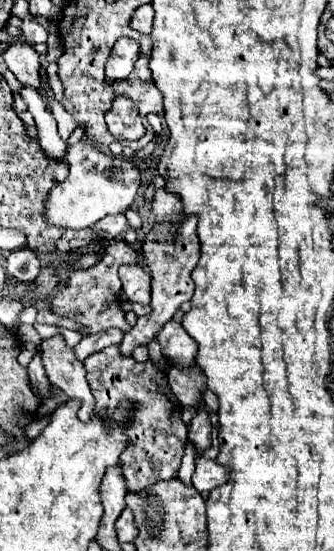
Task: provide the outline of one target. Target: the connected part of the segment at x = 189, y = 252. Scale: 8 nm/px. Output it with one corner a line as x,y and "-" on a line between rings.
187,217
179,229
167,227
167,225
155,225
143,239
143,259
151,271
151,315
143,315
137,319
135,327
125,333
121,341
123,353
131,355
131,351
139,345
147,345
155,339
157,331
173,319
175,311
181,307
181,303
189,301
193,295
193,281
191,271
195,269
199,261
199,239
197,239
197,217

